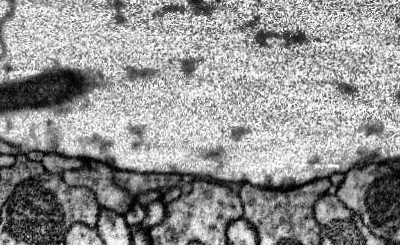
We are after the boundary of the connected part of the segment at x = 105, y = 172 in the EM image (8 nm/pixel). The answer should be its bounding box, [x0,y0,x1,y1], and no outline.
[63,162,135,214]

